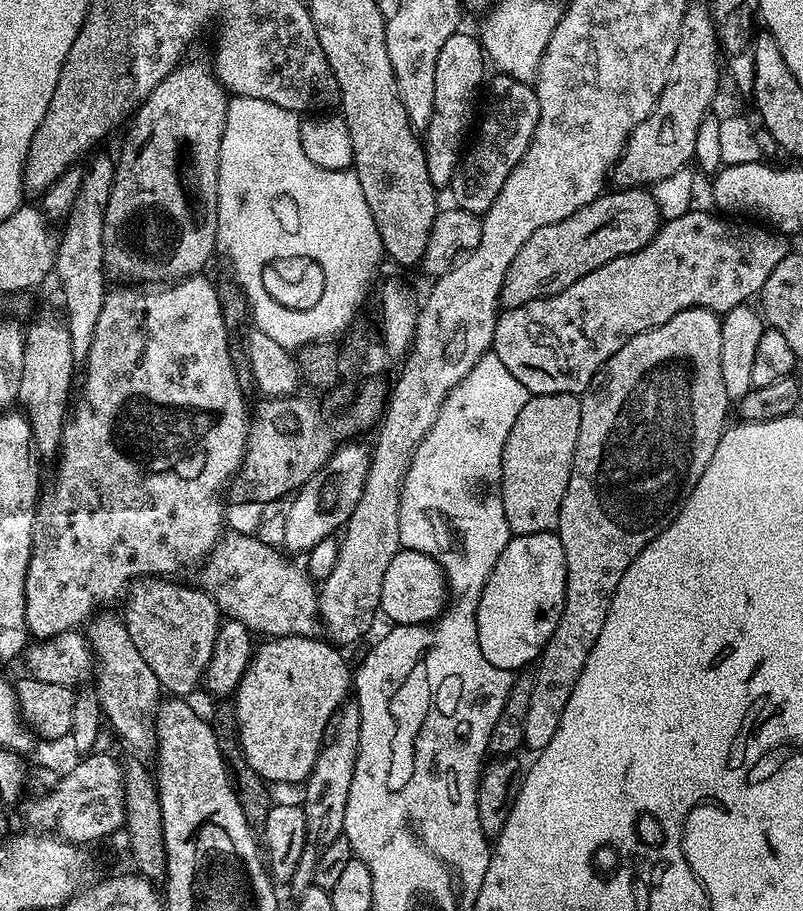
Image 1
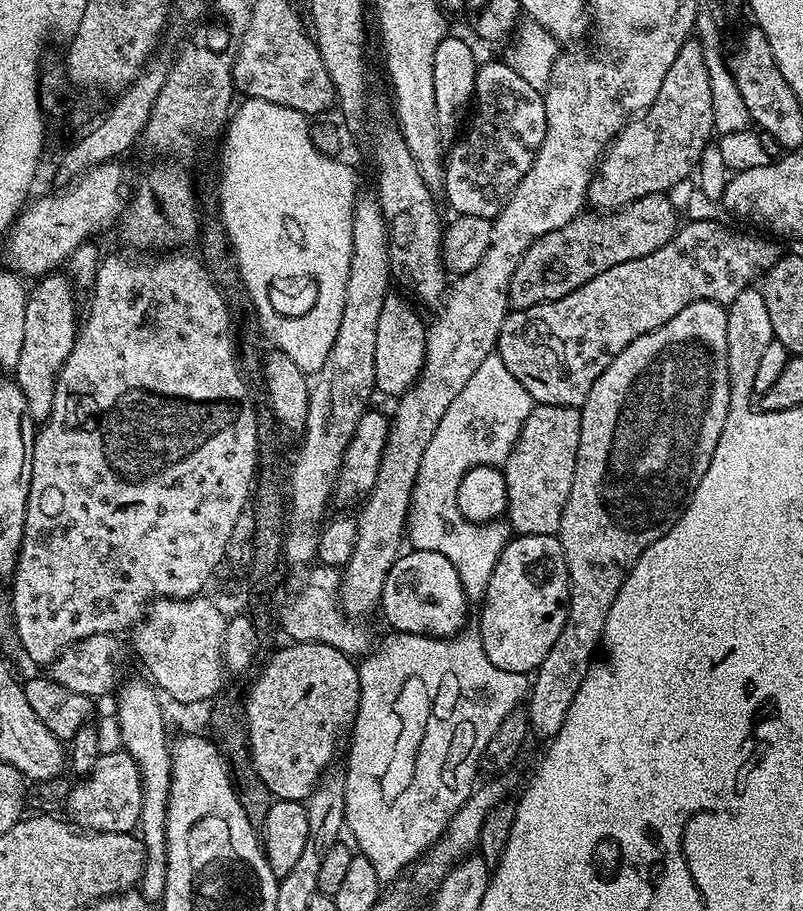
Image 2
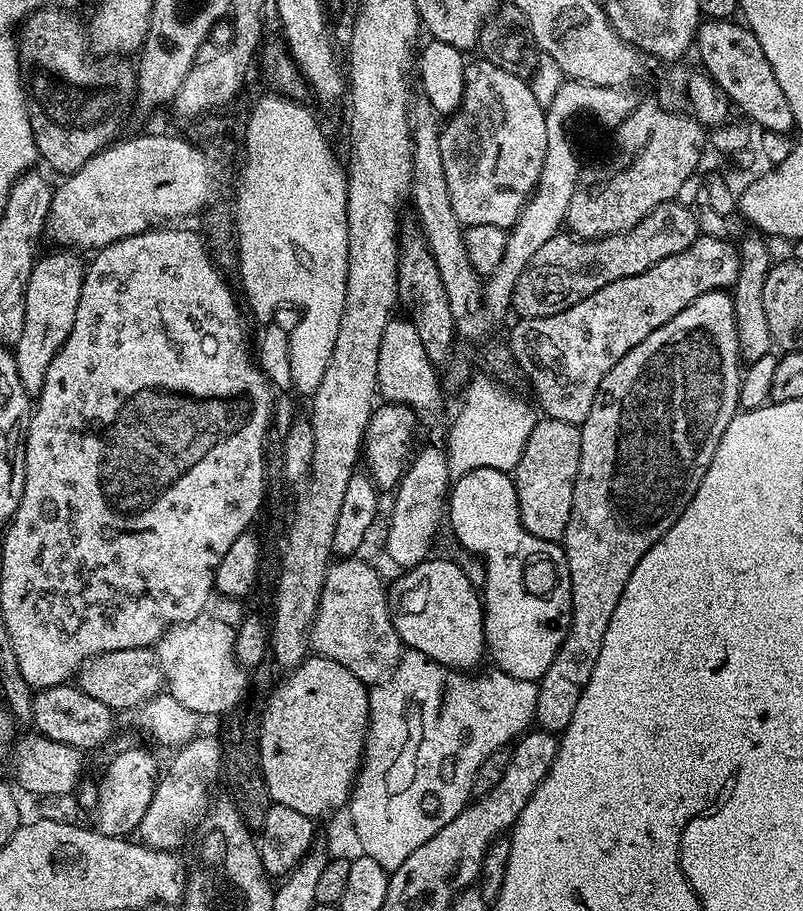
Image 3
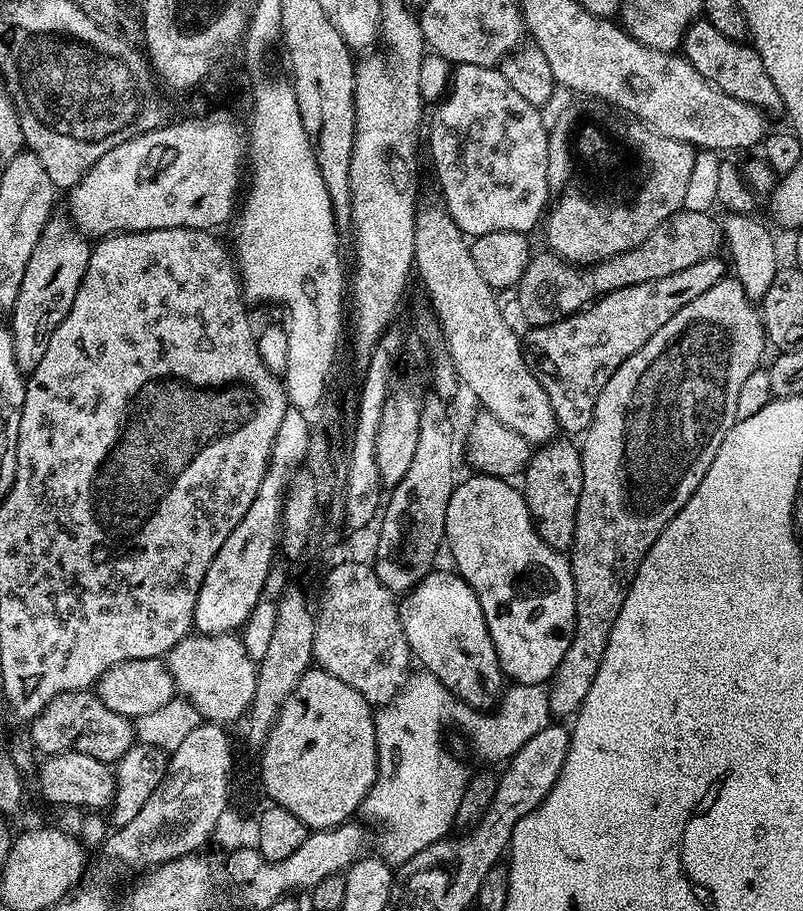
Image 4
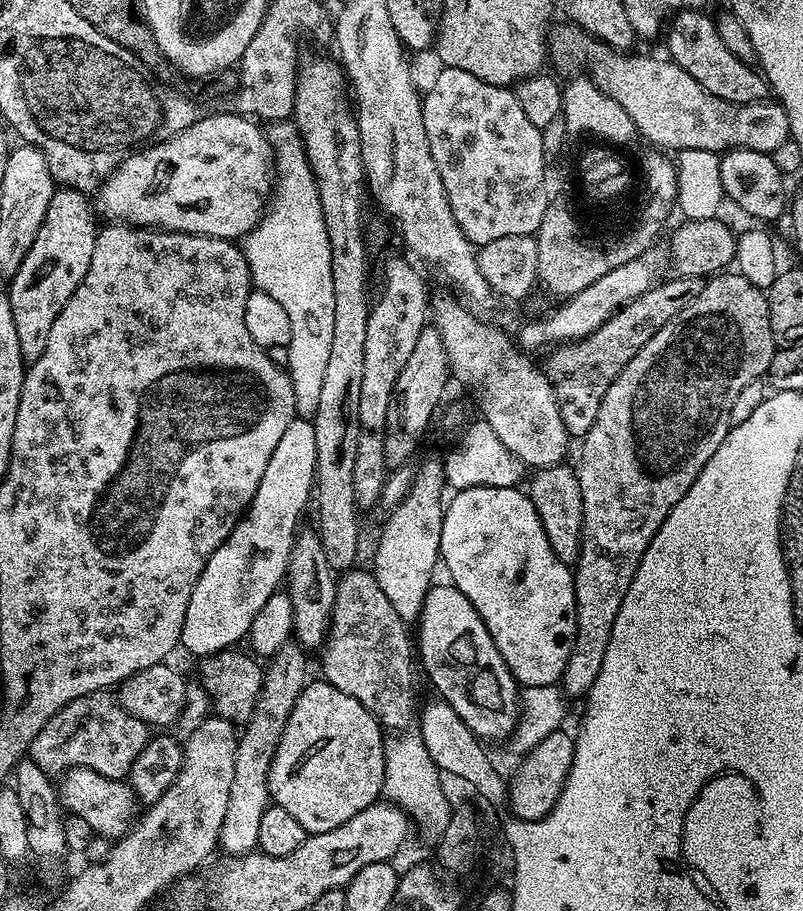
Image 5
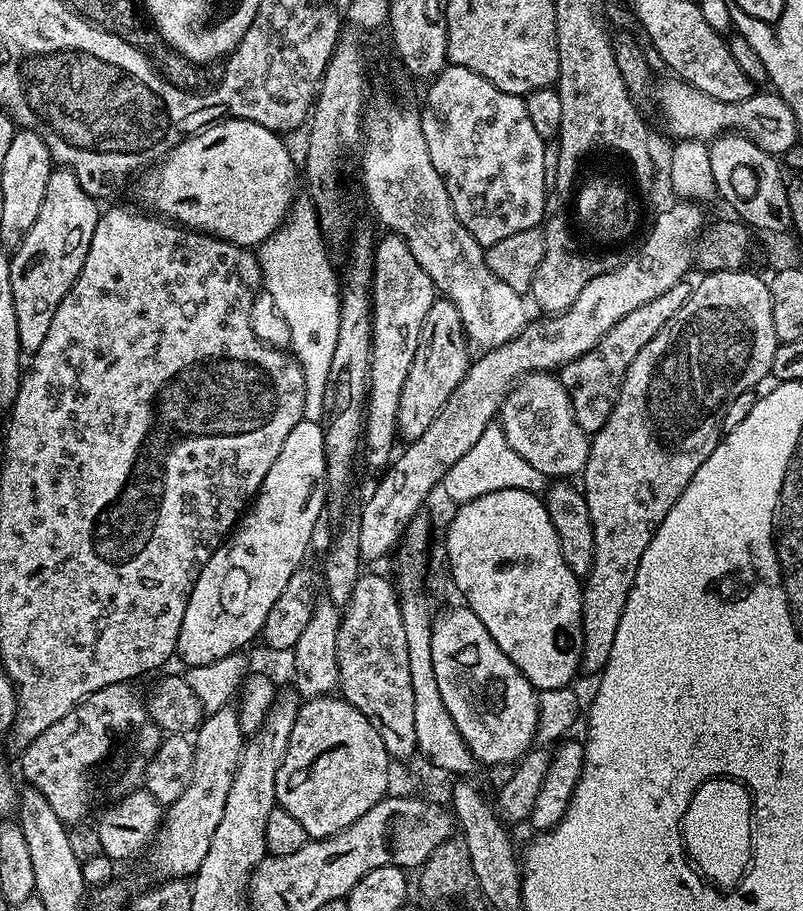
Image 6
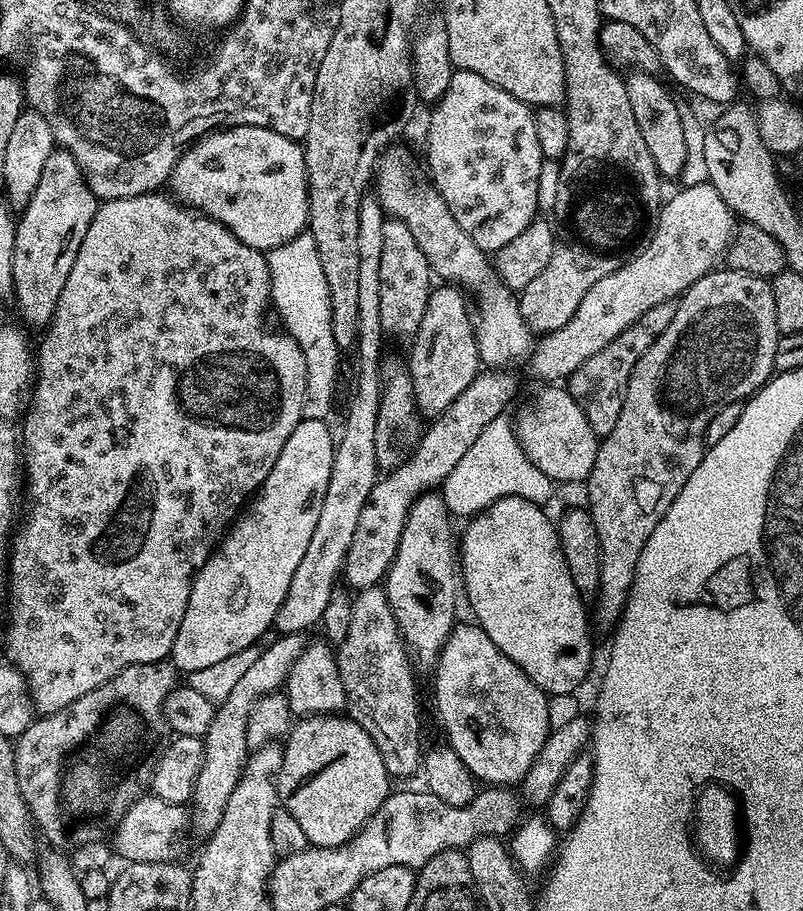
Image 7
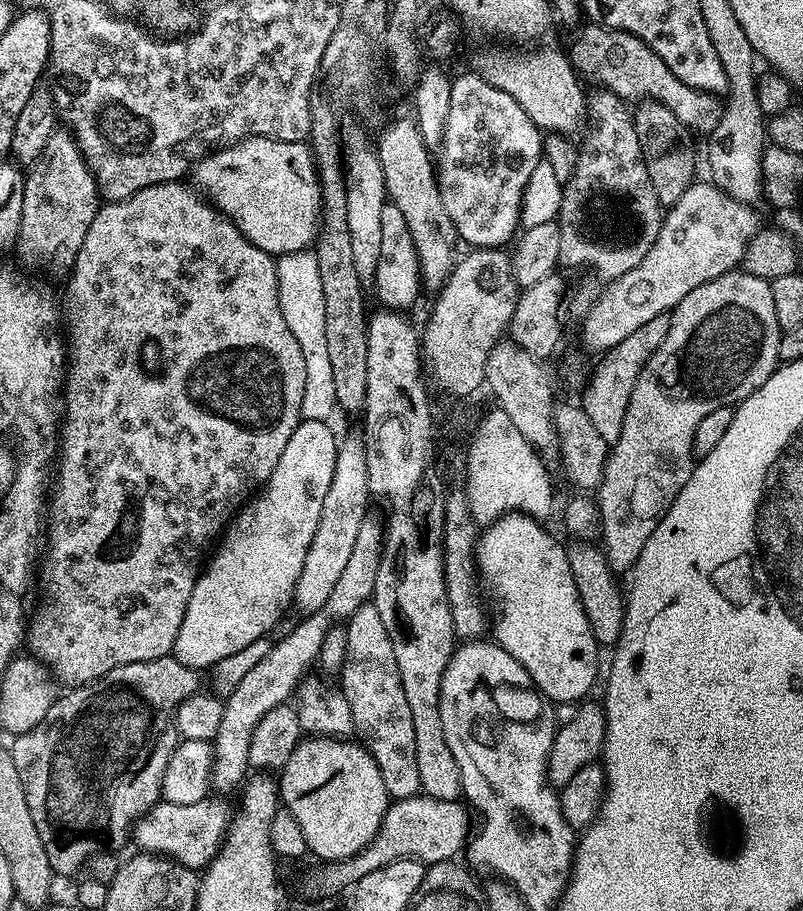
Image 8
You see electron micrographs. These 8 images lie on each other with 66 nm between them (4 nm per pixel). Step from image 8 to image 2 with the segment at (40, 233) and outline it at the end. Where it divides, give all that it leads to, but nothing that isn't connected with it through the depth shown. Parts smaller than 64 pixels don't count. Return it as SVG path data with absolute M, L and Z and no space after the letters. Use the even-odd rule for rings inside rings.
M60 275L39 277L31 285L26 302L26 335L22 341L22 355L19 356L18 366L14 370L15 382L22 390L26 406L36 422L47 420L50 406L54 406L56 379L66 358L70 358L70 350L74 350L78 331L76 300L72 297L74 288L67 275Z

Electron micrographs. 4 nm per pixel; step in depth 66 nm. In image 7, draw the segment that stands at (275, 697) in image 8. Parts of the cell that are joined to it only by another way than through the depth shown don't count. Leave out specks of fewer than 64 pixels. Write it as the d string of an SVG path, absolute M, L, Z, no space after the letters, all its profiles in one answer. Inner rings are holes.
M484 370L446 406L446 410L423 429L416 447L408 459L377 479L366 506L362 506L362 515L358 517L358 527L354 530L354 539L344 559L343 579L352 590L375 588L388 575L388 567L396 558L398 542L406 526L408 512L418 496L425 495L435 486L443 485L444 480L458 466L462 454L474 446L484 427L489 426L494 418L505 415L508 403L512 400L514 384L509 373L504 370ZM281 635L272 645L261 651L260 657L255 659L237 683L234 690L230 691L226 699L218 704L214 718L210 722L210 730L202 739L204 741L204 757L202 758L202 770L198 772L196 789L192 795L190 808L194 813L194 820L200 823L204 834L211 834L222 822L222 810L226 802L230 802L230 794L234 786L238 786L238 778L244 769L244 763L248 760L250 750L246 746L246 726L250 722L250 714L254 706L263 696L271 696L277 690L285 687L288 671L293 662L306 645L303 635Z

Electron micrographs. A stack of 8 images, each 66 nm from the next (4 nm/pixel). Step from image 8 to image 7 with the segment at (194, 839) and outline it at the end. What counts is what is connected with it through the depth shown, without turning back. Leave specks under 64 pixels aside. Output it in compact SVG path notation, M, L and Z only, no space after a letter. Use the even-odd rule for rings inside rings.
M151 794L139 796L126 810L126 814L117 822L110 843L115 855L124 862L141 864L142 862L176 862L184 852L184 835L188 832L190 812L183 804L165 802Z

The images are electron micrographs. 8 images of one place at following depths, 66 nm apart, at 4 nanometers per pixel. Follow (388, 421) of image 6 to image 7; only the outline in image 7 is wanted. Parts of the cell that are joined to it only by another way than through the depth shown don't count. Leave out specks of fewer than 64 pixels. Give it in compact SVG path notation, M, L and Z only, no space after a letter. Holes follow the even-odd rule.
M385 219L382 231L382 262L378 265L382 326L389 337L411 338L422 322L422 314L426 314L426 302L434 287L434 273L426 254L422 254L422 246L418 246L414 234L410 234L410 226L406 226L406 222Z

